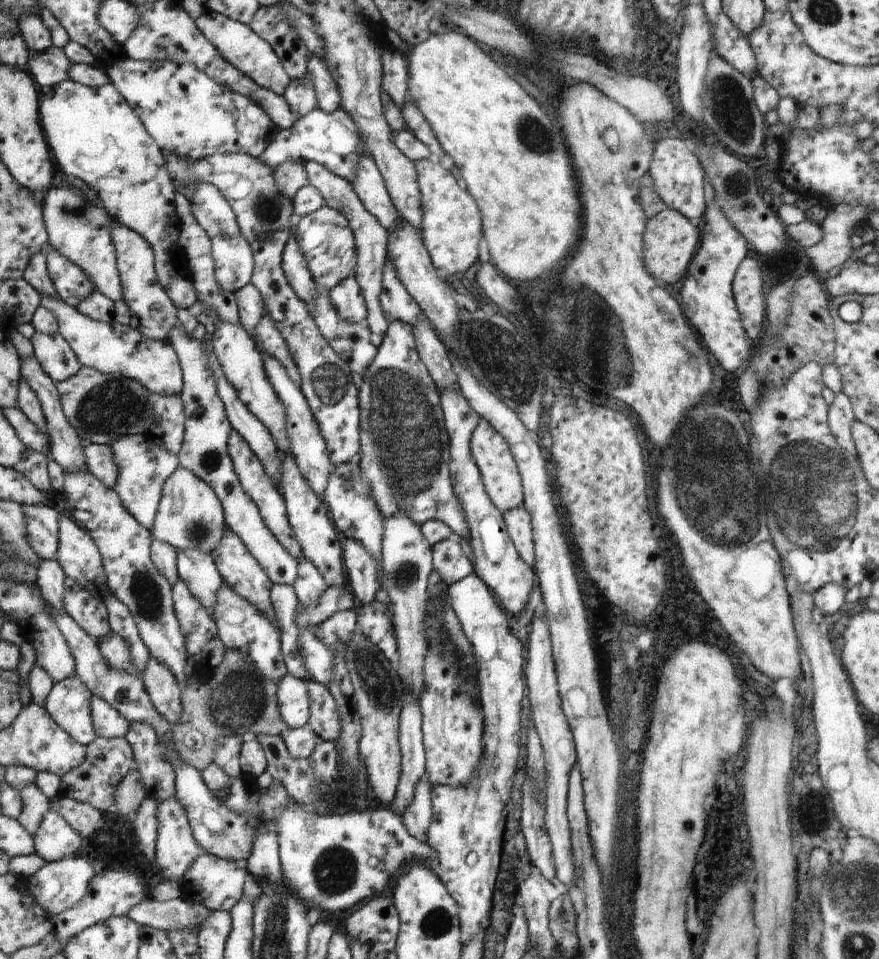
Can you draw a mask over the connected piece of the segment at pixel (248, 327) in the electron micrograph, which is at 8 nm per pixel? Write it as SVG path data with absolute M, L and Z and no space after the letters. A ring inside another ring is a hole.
M248 283L237 290L234 296L239 308L240 325L252 337L254 327L265 314L261 294L252 283Z

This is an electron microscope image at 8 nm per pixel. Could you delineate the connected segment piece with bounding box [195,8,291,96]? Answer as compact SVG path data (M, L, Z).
M210 8L196 18L195 25L200 29L204 38L218 50L219 55L226 60L226 63L232 64L236 70L251 78L258 86L283 96L291 78L286 74L281 60L270 44L252 32L248 25L218 14Z

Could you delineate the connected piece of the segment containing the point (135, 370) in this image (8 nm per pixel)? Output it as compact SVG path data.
M41 296L41 305L54 313L59 326L60 333L68 341L70 348L81 361L82 367L98 369L101 373L124 374L137 383L140 383L149 393L156 393L162 396L180 395L183 387L183 376L179 358L173 349L173 346L164 340L162 342L146 338L138 329L130 325L123 325L118 321L114 323L95 321L93 318L84 316L75 306L67 305L60 298L51 296Z

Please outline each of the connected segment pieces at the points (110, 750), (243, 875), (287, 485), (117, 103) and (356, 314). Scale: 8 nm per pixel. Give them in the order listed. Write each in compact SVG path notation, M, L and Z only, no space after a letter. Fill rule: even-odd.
M97 737L85 747L88 749L88 754L84 762L74 767L68 774L61 776L60 788L56 796L70 797L78 802L93 805L100 812L109 813L115 804L118 783L129 770L137 768L131 744L122 737Z
M207 853L194 860L184 874L183 881L190 882L197 895L200 896L200 904L204 905L208 911L230 912L230 909L242 898L244 894L242 887L248 878L248 872L238 868L234 861Z
M278 452L283 460L279 482L280 490L284 498L290 526L294 531L298 544L302 547L302 555L314 563L314 566L316 566L323 579L327 582L328 587L340 588L346 579L343 565L343 550L334 531L336 526L330 517L328 505L326 501L320 500L318 495L309 487L293 455Z
M68 78L56 86L45 89L41 102L41 119L60 170L68 177L83 180L103 202L110 218L130 227L146 239L153 250L155 273L159 283L174 306L184 313L199 298L192 284L186 251L179 242L181 220L174 212L174 197L177 191L172 185L173 180L170 180L166 172L166 162L160 148L148 136L140 122L141 117L136 116L135 109L130 106L110 82L100 88L92 88Z
M353 274L329 290L329 299L340 318L348 323L365 324L367 318L366 303Z

